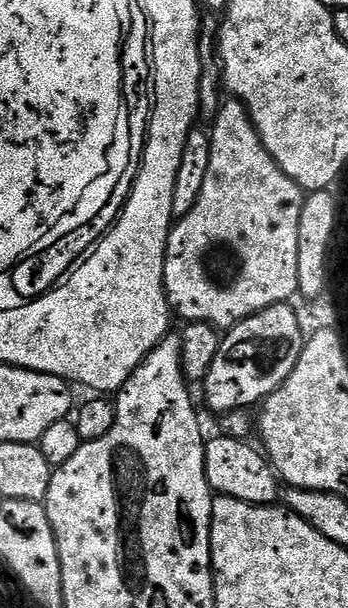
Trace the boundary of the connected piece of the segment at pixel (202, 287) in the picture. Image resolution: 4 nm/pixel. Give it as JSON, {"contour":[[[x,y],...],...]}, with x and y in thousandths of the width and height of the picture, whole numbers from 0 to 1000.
{"contour":[[[701,169],[672,171],[678,183],[658,189],[635,202],[635,217],[618,222],[621,248],[606,258],[606,271],[595,281],[583,317],[572,317],[572,327],[549,337],[549,345],[532,360],[511,359],[497,368],[497,378],[486,382],[486,401],[480,403],[480,423],[474,424],[474,479],[486,484],[486,495],[500,513],[540,521],[560,531],[609,531],[626,541],[655,541],[675,531],[695,531],[710,521],[767,508],[787,498],[830,498],[839,485],[856,484],[853,464],[859,462],[859,363],[865,345],[876,336],[879,322],[871,309],[859,306],[779,258],[779,252],[756,238],[744,219],[718,196]]]}

